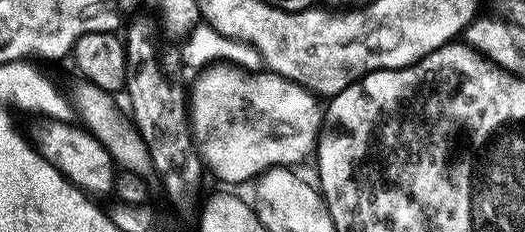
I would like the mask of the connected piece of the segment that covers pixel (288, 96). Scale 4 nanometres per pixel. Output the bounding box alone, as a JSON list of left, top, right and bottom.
[189,64,325,183]

